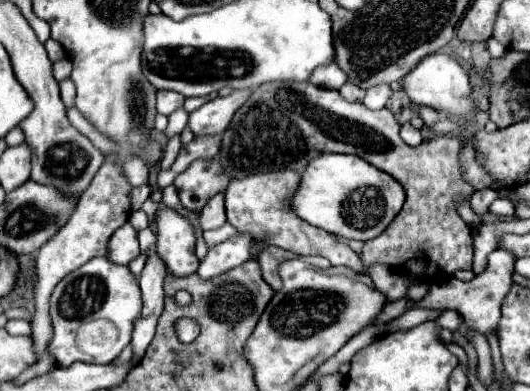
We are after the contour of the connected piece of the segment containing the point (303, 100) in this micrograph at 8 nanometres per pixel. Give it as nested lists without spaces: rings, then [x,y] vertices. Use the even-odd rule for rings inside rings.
[[[269,82],[253,90],[251,98],[237,110],[229,128],[223,132],[223,144],[219,152],[219,162],[225,168],[229,178],[243,178],[255,172],[271,170],[295,170],[303,172],[307,162],[319,152],[339,152],[339,154],[357,154],[371,166],[391,174],[405,188],[405,204],[389,228],[373,240],[367,240],[363,246],[361,260],[365,266],[381,262],[387,266],[403,266],[417,276],[451,276],[457,270],[471,270],[473,264],[473,238],[471,228],[455,212],[455,196],[469,198],[475,190],[461,180],[457,154],[461,142],[451,136],[437,136],[423,146],[407,146],[399,136],[399,122],[387,110],[369,110],[363,104],[347,102],[337,90],[317,88],[311,82]]]

